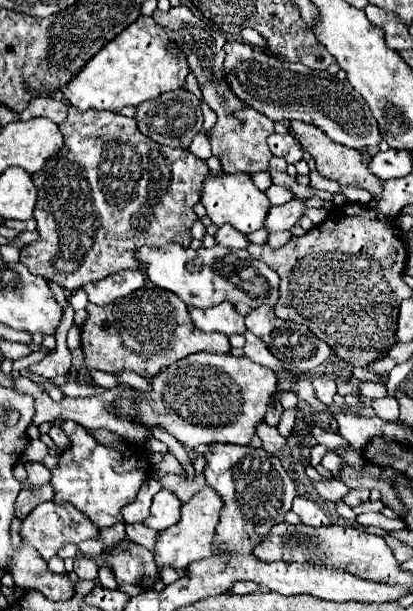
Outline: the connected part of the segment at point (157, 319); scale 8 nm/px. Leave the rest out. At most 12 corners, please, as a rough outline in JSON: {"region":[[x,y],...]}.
{"region":[[150,285],[98,307],[86,365],[152,379],[192,353],[230,351],[184,301]]}

